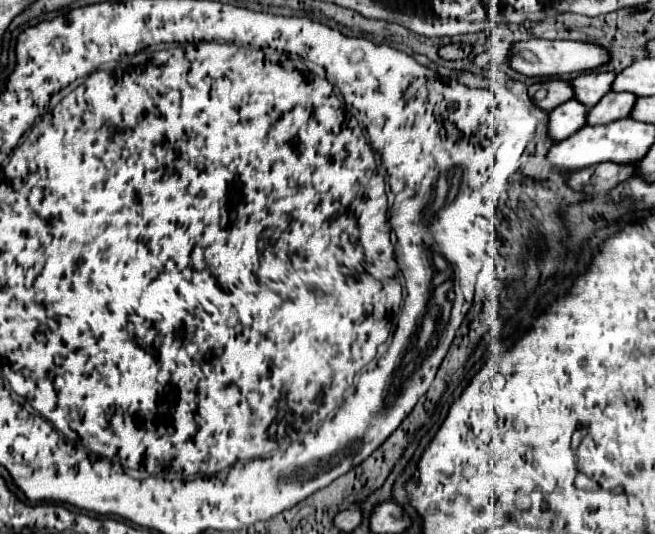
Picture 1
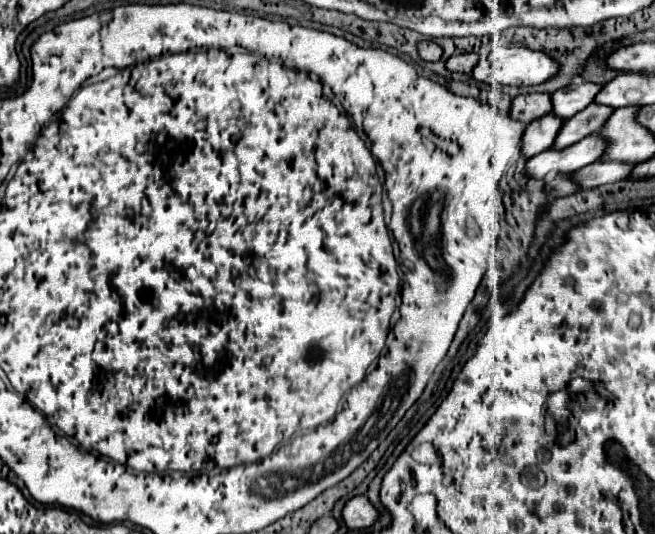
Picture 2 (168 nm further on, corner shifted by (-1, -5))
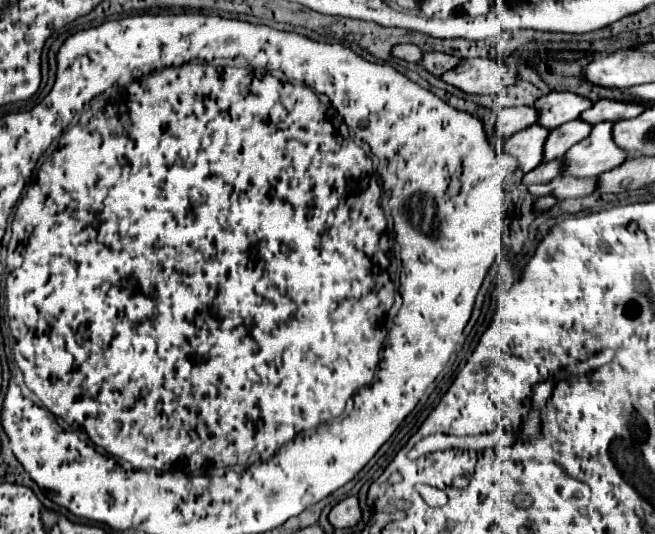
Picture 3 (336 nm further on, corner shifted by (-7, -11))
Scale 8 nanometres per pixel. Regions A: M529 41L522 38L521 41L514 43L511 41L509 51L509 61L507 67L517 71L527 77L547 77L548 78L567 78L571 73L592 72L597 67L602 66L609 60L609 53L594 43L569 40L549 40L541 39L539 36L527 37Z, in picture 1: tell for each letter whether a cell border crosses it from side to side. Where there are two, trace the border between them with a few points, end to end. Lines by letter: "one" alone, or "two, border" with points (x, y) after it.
A: one

